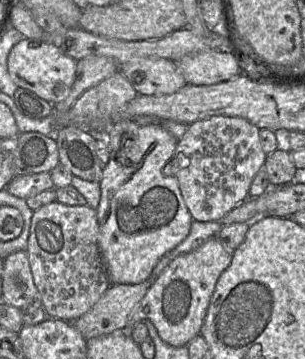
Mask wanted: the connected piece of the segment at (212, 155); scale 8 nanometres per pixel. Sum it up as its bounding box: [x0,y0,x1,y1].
[169,116,267,221]

